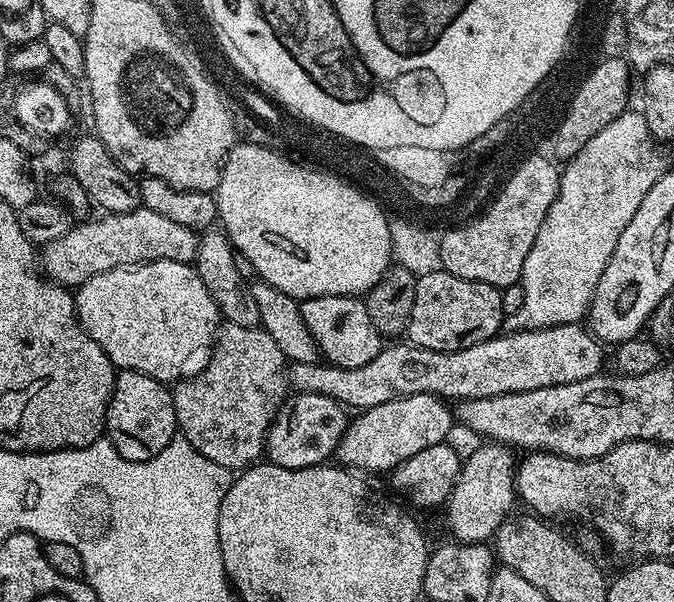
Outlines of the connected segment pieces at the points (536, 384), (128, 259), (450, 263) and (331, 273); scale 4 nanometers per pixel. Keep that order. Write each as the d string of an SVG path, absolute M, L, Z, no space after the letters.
M580 324L531 328L525 332L508 330L478 342L478 346L466 346L466 350L453 352L417 348L411 342L389 344L392 344L389 348L388 345L381 347L380 353L370 358L366 366L343 368L327 362L292 364L286 372L289 385L298 392L326 394L326 398L334 398L345 409L363 410L414 394L430 394L448 402L459 402L542 390L546 386L582 382L601 375L606 368L605 345Z
M141 206L129 212L113 212L101 217L101 220L92 220L89 224L78 225L77 228L76 225L69 227L68 232L62 234L62 238L54 238L54 242L43 245L38 264L47 279L54 280L69 290L75 290L90 278L94 278L94 274L102 274L106 270L131 268L133 264L149 264L159 260L183 264L192 264L195 261L197 233L186 226L178 226L178 222L165 218L163 214L154 214L154 210Z
M547 155L528 159L511 183L504 180L495 193L496 207L488 216L463 232L447 236L443 271L458 278L493 284L501 290L520 283L526 254L530 254L530 246L534 246L534 238L538 238L538 226L542 226L542 218L546 218L560 189L561 169L555 166Z
M235 148L235 151L229 151L222 161L220 170L220 181L214 193L216 198L216 210L219 223L222 225L222 231L232 242L233 249L241 252L246 258L250 258L250 266L254 266L256 276L263 283L274 286L282 290L282 294L292 297L299 302L309 300L315 296L355 296L366 294L374 285L383 278L384 273L388 271L393 263L393 254L391 246L391 236L389 226L389 217L384 216L384 212L375 204L373 197L366 192L363 196L357 195L350 188L345 188L344 184L339 184L336 180L331 180L328 176L312 175L312 172L302 172L300 168L292 167L284 160L279 160L276 156L271 156L268 152L260 151L258 148Z

